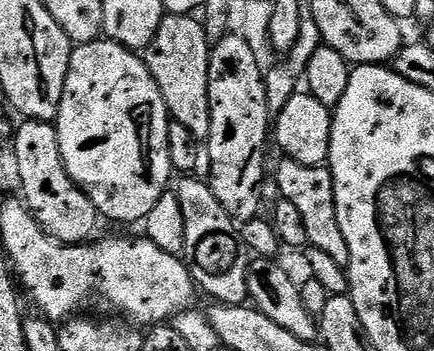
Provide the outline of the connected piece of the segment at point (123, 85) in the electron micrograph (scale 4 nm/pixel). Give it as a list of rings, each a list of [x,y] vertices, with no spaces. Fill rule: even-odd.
[[[107,39],[73,48],[54,124],[62,163],[72,182],[94,203],[101,218],[140,223],[154,211],[154,203],[162,199],[174,177],[167,143],[169,122],[166,103],[139,52]]]

